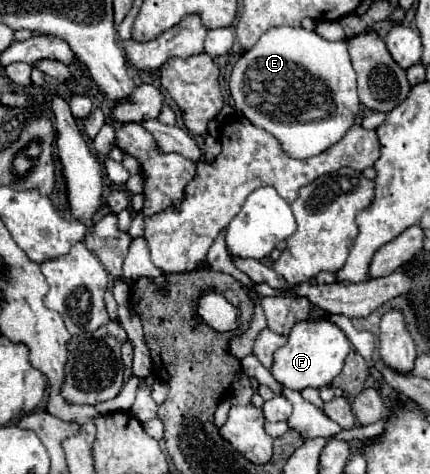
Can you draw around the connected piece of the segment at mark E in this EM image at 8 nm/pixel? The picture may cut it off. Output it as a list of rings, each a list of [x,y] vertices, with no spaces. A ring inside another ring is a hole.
[[[279,26],[267,30],[259,42],[247,50],[233,66],[229,92],[235,108],[257,128],[273,134],[287,156],[309,158],[325,152],[337,144],[345,132],[353,126],[353,120],[361,108],[357,98],[355,70],[349,60],[347,42],[329,42],[315,34],[313,30]]]

